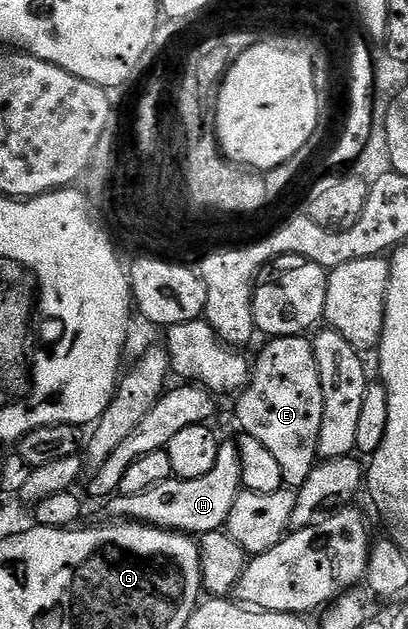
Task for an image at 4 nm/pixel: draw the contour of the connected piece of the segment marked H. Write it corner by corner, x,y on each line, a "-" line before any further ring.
227,441
221,443
219,457
215,461
215,469
198,479
171,478
163,481
163,485
155,485
155,489
147,489
147,493
135,493
134,495
118,494
108,500
107,506
114,520
146,523
149,527
161,527
165,531
182,531
185,535
204,537
212,531
222,530
231,513
231,505
235,505
235,497
242,490
241,462
239,461
239,449
236,442

